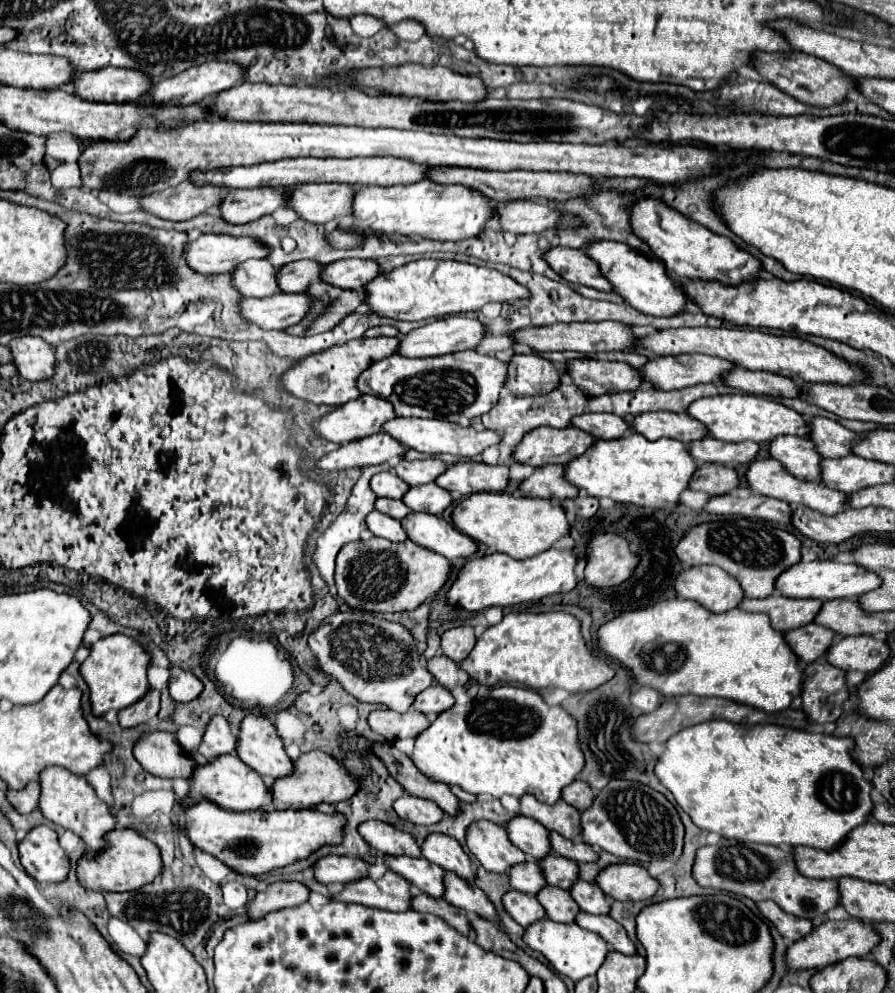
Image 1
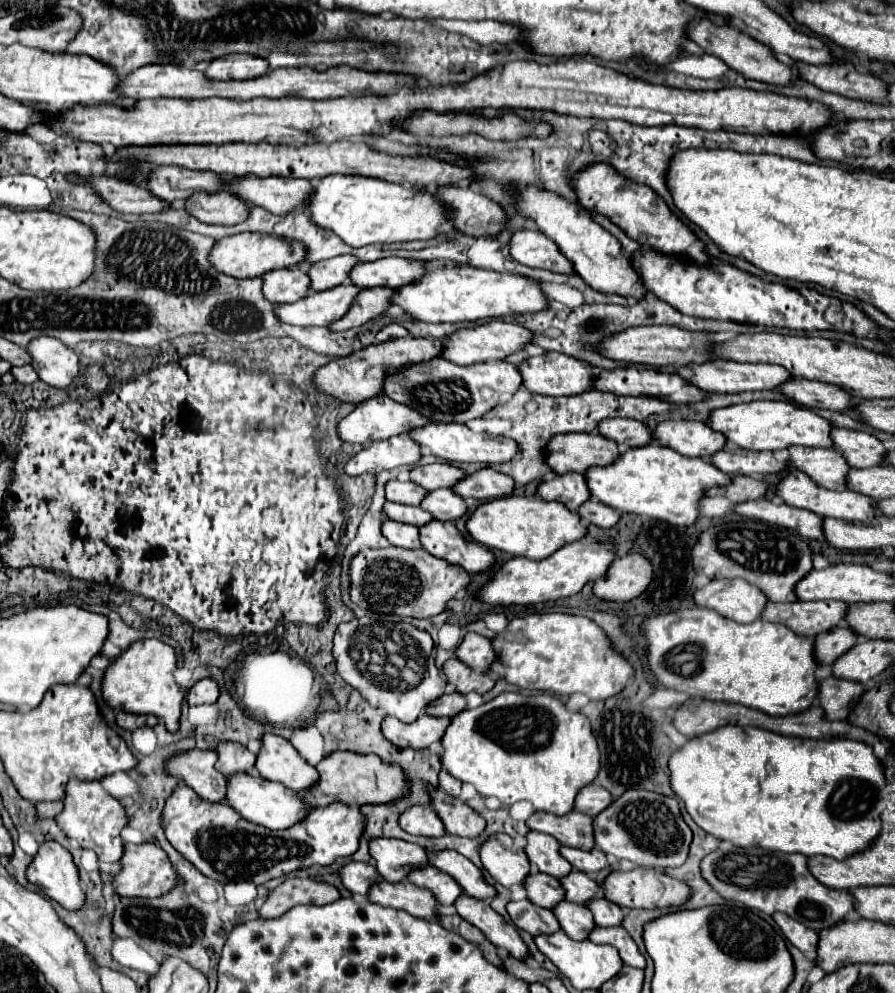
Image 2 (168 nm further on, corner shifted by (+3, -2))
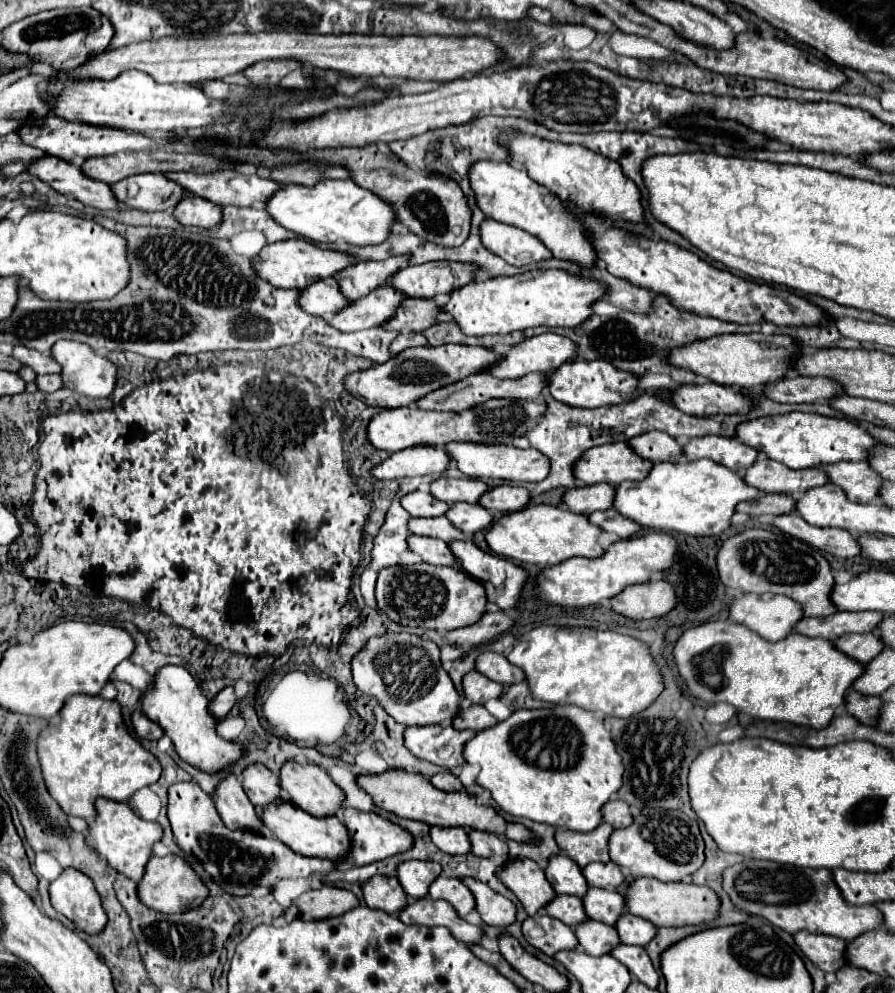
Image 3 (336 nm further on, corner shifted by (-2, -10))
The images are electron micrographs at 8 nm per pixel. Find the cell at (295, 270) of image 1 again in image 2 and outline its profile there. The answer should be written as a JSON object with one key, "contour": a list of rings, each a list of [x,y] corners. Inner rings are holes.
{"contour":[[[336,256],[330,260],[322,260],[322,262],[314,262],[310,268],[310,280],[314,290],[330,290],[336,288],[344,282],[350,280],[350,270],[358,264],[360,260],[356,256]]]}

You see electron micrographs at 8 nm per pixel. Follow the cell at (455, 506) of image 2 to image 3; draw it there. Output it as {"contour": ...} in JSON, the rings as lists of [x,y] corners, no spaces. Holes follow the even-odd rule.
{"contour":[[[457,502],[447,510],[447,518],[451,520],[451,524],[461,530],[463,534],[471,536],[477,530],[485,530],[487,526],[491,526],[493,516],[479,504],[469,504],[469,502]]]}

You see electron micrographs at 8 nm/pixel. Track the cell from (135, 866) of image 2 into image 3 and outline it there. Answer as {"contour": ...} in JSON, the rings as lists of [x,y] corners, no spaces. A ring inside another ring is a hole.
{"contour":[[[167,854],[163,858],[159,856],[149,858],[145,866],[145,874],[137,884],[137,896],[145,906],[157,912],[175,914],[175,912],[185,912],[193,906],[199,906],[207,898],[207,888],[203,886],[199,876],[193,872],[193,868],[183,858],[175,854]]]}

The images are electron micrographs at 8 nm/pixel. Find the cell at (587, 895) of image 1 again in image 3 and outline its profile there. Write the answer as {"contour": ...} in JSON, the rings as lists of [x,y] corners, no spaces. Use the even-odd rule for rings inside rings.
{"contour":[[[623,914],[623,918],[619,918],[615,928],[623,944],[635,944],[635,946],[645,946],[657,932],[657,928],[651,922],[633,914]]]}

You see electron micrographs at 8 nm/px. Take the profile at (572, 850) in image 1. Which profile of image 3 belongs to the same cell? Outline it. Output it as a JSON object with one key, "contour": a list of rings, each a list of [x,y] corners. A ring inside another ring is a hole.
{"contour":[[[591,862],[581,872],[583,872],[587,884],[597,886],[597,888],[617,888],[625,880],[621,868],[615,862],[607,862],[607,864]]]}

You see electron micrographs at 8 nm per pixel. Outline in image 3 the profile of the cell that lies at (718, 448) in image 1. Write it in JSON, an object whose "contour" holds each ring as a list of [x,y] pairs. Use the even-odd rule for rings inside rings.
{"contour":[[[759,454],[759,458],[747,468],[745,482],[757,488],[759,492],[779,492],[779,494],[797,494],[799,496],[813,488],[823,486],[827,476],[821,468],[811,470],[791,470],[767,456]]]}

